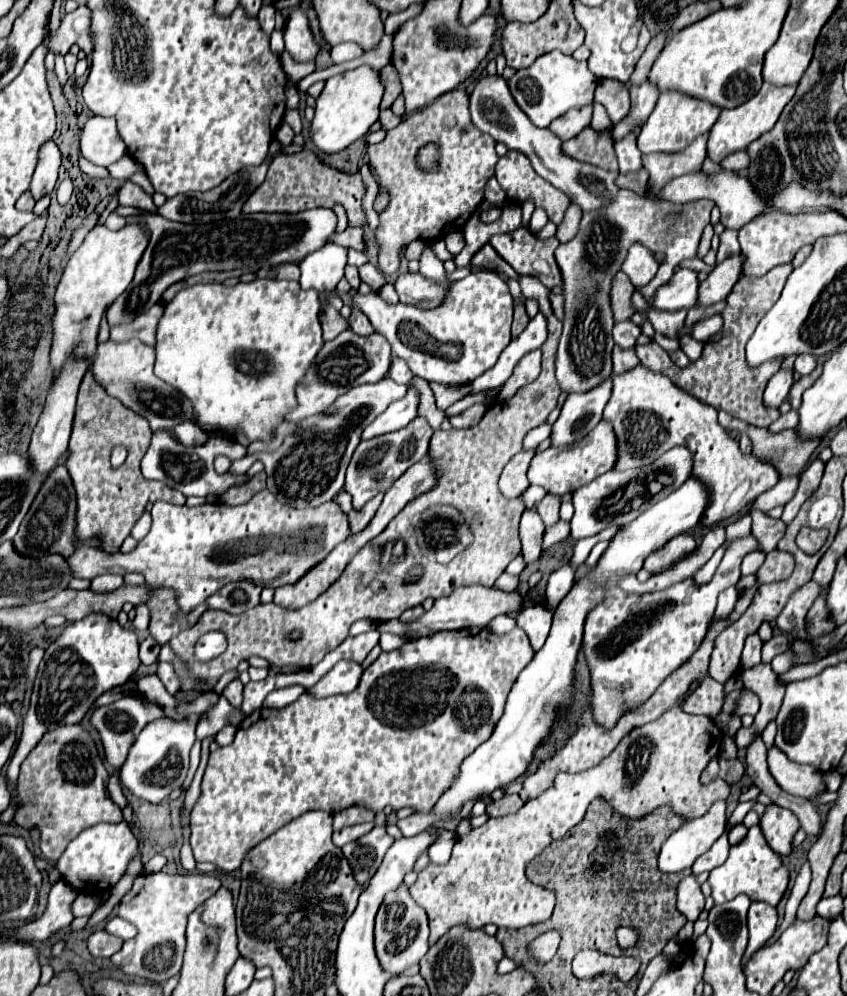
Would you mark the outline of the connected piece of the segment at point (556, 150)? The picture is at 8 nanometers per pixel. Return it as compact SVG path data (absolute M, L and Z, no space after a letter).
M483 77L475 91L471 93L471 117L473 123L489 133L497 143L507 145L507 149L515 149L519 153L523 153L537 175L541 175L543 179L547 179L553 187L561 189L573 203L577 203L583 211L593 211L601 205L605 205L605 201L609 201L609 197L617 195L617 187L613 185L613 181L617 179L617 173L593 167L589 163L577 161L569 155L563 153L561 149L561 139L551 133L549 129L537 129L529 117L525 117L525 113L521 113L519 105L513 101L509 87L505 87L505 79L503 77Z

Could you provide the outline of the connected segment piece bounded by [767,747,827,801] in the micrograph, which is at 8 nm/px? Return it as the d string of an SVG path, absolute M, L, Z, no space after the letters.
M777 747L769 749L767 761L769 761L769 771L779 783L779 787L791 795L813 801L827 789L821 771L813 769L811 765L797 765L789 761L785 753L781 753Z

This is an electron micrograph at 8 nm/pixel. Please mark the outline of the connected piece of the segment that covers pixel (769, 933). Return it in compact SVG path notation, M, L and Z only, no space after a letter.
M751 903L749 907L749 941L742 958L742 968L751 955L773 937L777 929L777 909L765 903Z

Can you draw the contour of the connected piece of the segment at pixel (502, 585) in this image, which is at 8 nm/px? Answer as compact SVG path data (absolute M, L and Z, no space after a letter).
M505 571L494 584L494 587L503 591L515 591L517 589L519 577L508 575Z

